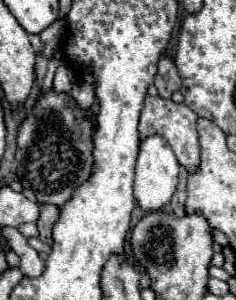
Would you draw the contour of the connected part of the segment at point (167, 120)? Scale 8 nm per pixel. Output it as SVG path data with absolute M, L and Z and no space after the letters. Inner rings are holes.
M145 96L145 104L139 120L139 138L145 140L151 134L159 134L171 144L179 164L189 174L199 170L201 152L199 152L199 138L197 138L197 114L191 108L187 108L185 104L175 104L173 100L165 100L161 96Z

